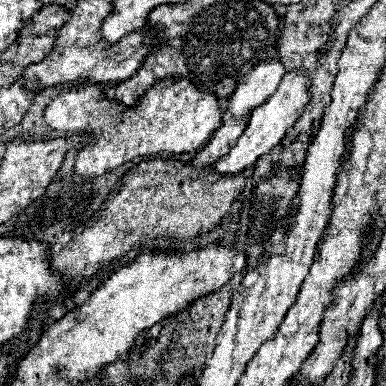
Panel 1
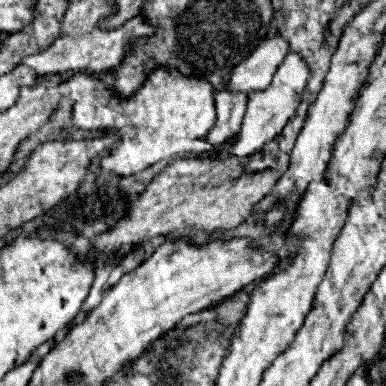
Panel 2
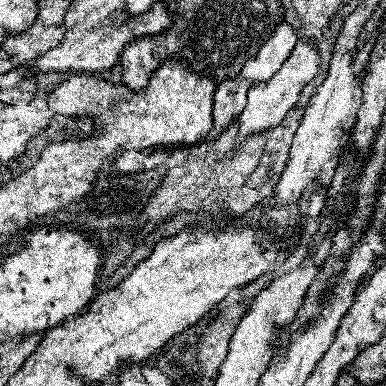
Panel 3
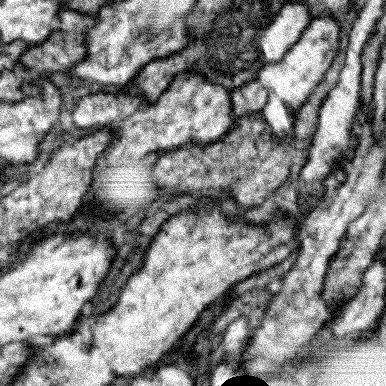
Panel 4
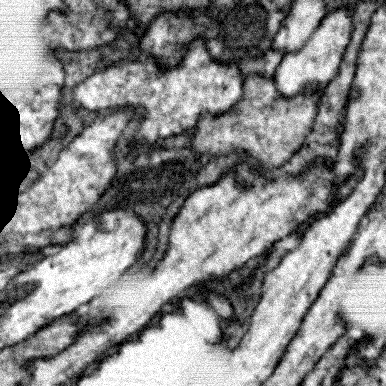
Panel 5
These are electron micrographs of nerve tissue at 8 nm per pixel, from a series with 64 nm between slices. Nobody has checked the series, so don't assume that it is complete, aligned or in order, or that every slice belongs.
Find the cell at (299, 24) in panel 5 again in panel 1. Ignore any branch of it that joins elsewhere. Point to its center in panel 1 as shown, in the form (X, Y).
(254, 90)

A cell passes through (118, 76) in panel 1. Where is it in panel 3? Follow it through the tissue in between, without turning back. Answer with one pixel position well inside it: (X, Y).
(96, 26)

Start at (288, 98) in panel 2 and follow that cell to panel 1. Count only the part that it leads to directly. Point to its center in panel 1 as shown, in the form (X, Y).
(272, 120)

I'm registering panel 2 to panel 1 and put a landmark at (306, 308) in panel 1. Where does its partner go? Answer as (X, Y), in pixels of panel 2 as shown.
(321, 312)

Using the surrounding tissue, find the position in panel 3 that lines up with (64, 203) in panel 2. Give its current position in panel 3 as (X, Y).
(69, 200)

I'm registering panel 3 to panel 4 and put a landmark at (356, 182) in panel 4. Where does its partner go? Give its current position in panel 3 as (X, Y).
(346, 170)

